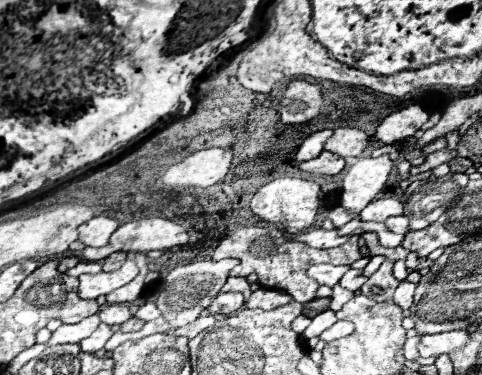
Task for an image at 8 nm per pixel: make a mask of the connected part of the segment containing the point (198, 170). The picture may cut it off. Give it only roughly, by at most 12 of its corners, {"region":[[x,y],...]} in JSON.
{"region":[[208,148],[168,168],[172,186],[206,188],[232,164],[230,148]]}

